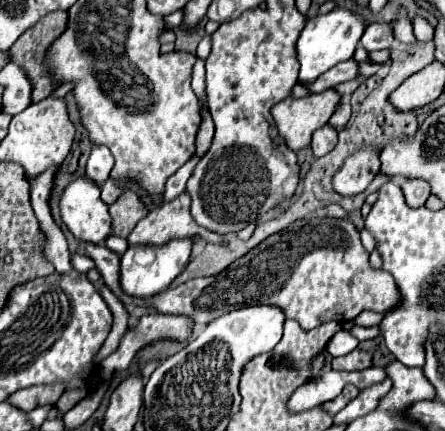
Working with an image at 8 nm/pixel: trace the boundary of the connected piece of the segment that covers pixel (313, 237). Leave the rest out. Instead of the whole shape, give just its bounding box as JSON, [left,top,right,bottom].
[84,217,400,331]

